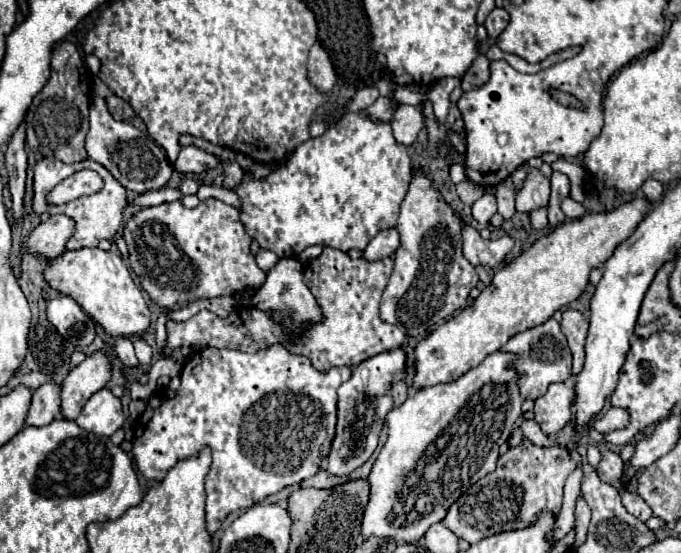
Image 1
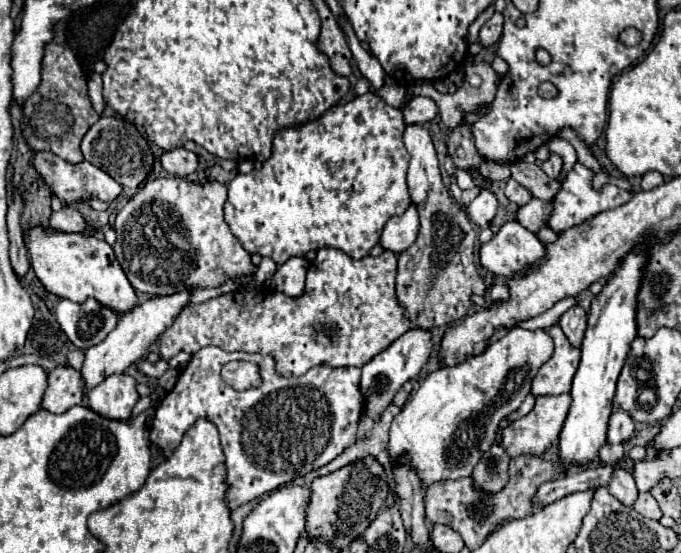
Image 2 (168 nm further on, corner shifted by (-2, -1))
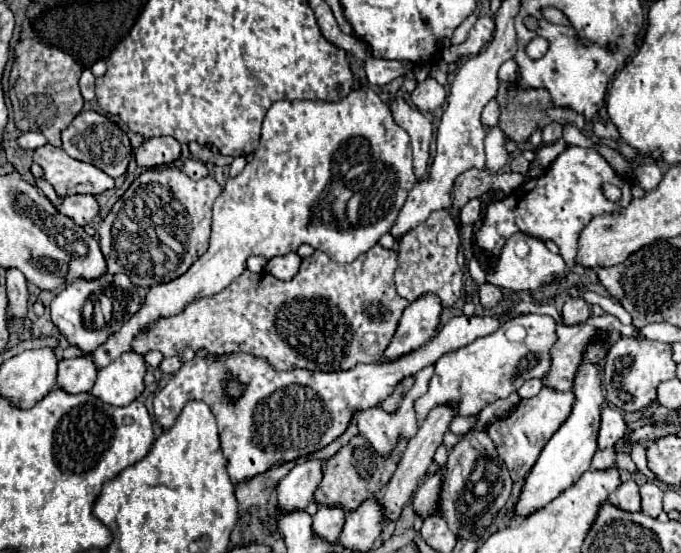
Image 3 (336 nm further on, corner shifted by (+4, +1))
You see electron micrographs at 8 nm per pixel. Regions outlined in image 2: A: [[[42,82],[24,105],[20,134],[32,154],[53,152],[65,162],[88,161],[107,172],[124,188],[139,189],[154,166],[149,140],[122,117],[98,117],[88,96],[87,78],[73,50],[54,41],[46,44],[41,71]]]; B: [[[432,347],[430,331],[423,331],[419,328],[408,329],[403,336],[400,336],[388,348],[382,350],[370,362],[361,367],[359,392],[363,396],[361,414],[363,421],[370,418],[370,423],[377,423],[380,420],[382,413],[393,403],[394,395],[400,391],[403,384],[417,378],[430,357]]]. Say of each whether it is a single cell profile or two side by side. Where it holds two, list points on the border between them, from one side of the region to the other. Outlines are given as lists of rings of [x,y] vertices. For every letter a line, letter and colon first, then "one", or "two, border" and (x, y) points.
A: two, border (98, 117), (85, 132), (80, 142), (80, 149), (84, 160)
B: one

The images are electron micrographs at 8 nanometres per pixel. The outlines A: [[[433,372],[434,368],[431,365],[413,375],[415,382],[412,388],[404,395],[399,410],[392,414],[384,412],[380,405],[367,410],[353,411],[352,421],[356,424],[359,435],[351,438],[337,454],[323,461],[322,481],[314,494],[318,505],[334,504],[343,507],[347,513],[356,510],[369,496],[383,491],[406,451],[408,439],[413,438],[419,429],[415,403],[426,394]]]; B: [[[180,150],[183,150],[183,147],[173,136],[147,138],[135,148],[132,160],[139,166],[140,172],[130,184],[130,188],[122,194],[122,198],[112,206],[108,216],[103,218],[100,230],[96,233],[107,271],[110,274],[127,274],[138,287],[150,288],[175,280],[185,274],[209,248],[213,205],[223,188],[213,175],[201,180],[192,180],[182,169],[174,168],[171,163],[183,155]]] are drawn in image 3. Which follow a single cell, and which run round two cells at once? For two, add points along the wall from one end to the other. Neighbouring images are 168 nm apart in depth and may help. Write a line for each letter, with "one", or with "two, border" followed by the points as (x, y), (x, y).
A: two, border (358, 435), (362, 435), (380, 454), (387, 454), (402, 435), (407, 439)
B: two, border (170, 165), (163, 164), (140, 170)

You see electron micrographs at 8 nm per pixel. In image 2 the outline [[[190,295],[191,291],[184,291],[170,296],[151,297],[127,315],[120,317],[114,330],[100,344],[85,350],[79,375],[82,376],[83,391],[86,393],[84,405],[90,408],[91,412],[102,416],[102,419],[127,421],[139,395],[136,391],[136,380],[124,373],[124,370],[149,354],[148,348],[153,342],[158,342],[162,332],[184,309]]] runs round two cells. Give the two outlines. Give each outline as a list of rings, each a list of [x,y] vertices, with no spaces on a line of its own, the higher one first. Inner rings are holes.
[[[184,291],[170,296],[151,297],[127,315],[120,317],[114,330],[100,344],[95,344],[95,346],[85,350],[83,365],[79,371],[83,380],[83,391],[85,393],[90,392],[92,388],[104,382],[108,376],[123,374],[128,366],[148,355],[148,348],[153,342],[158,342],[162,332],[172,324],[175,316],[184,309],[190,295],[191,291]]]
[[[128,374],[108,376],[86,393],[84,405],[102,419],[127,421],[138,402],[137,382]]]

